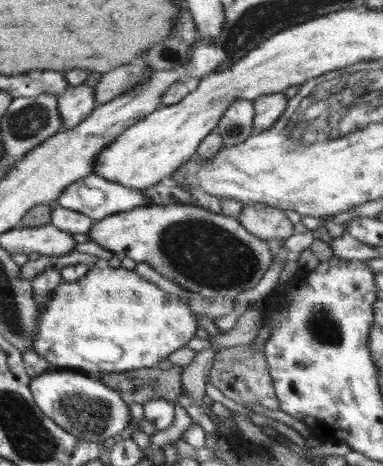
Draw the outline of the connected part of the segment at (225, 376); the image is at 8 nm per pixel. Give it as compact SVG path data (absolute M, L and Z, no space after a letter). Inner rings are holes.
M253 344L225 348L214 356L213 366L209 371L210 383L218 388L228 399L242 405L262 405L268 409L279 409L272 378L269 374L267 359L263 352L254 349Z

